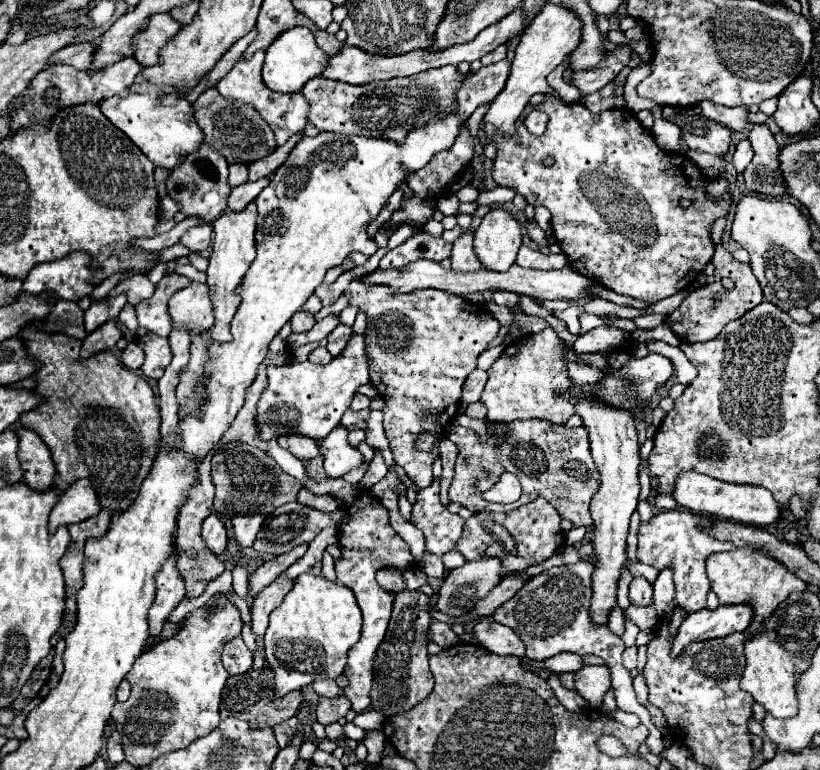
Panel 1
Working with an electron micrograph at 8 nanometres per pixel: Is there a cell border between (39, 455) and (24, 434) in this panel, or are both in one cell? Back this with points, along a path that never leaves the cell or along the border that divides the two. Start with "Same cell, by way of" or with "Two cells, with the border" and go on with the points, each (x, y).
Same cell, by way of (29, 447)

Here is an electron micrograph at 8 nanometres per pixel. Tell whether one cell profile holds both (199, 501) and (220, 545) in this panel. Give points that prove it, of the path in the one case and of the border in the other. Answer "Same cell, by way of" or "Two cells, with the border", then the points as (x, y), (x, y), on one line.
Two cells, with the border (214, 512), (202, 522), (201, 535), (207, 549), (220, 556)

